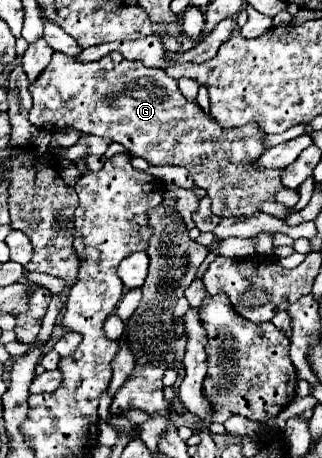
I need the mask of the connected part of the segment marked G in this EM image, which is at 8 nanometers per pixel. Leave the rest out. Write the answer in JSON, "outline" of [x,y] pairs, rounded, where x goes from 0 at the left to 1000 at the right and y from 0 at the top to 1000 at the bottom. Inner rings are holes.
{"outline":[[[168,114],[155,148],[130,157],[130,166],[93,188],[99,205],[99,240],[93,240],[93,266],[112,279],[155,279],[174,288],[180,279],[230,279],[261,293],[298,293],[317,301],[342,301],[354,310],[385,314],[385,323],[404,332],[404,341],[447,345],[460,358],[503,362],[534,358],[553,362],[553,336],[565,336],[565,367],[578,367],[602,393],[609,410],[627,410],[658,432],[658,467],[671,472],[783,472],[801,467],[801,450],[826,437],[845,437],[863,415],[876,415],[876,371],[789,371],[776,358],[820,332],[820,288],[801,288],[789,271],[770,271],[764,279],[683,279],[671,262],[640,249],[609,223],[584,223],[559,197],[553,179],[534,175],[516,157],[497,148],[460,148],[441,135],[422,131],[379,131],[373,140],[354,140],[342,122],[255,140],[205,118]],[[329,201],[366,201],[366,227],[354,236],[329,236],[317,227],[317,205]]]}

